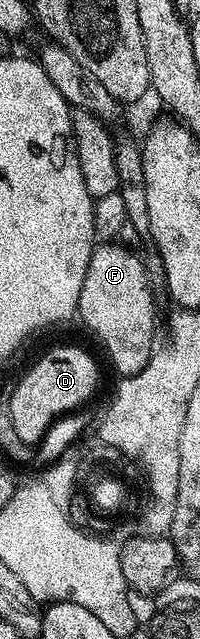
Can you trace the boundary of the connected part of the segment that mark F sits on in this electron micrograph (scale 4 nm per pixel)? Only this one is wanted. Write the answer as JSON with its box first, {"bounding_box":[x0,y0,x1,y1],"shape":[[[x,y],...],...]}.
{"bounding_box":[77,244,153,376],"shape":[[[101,244],[94,249],[91,260],[87,264],[87,276],[83,276],[83,288],[77,301],[79,318],[85,321],[85,326],[105,345],[113,366],[118,375],[128,376],[139,372],[153,355],[153,290],[149,287],[151,275],[146,263],[136,258],[130,247],[120,244]]]}

